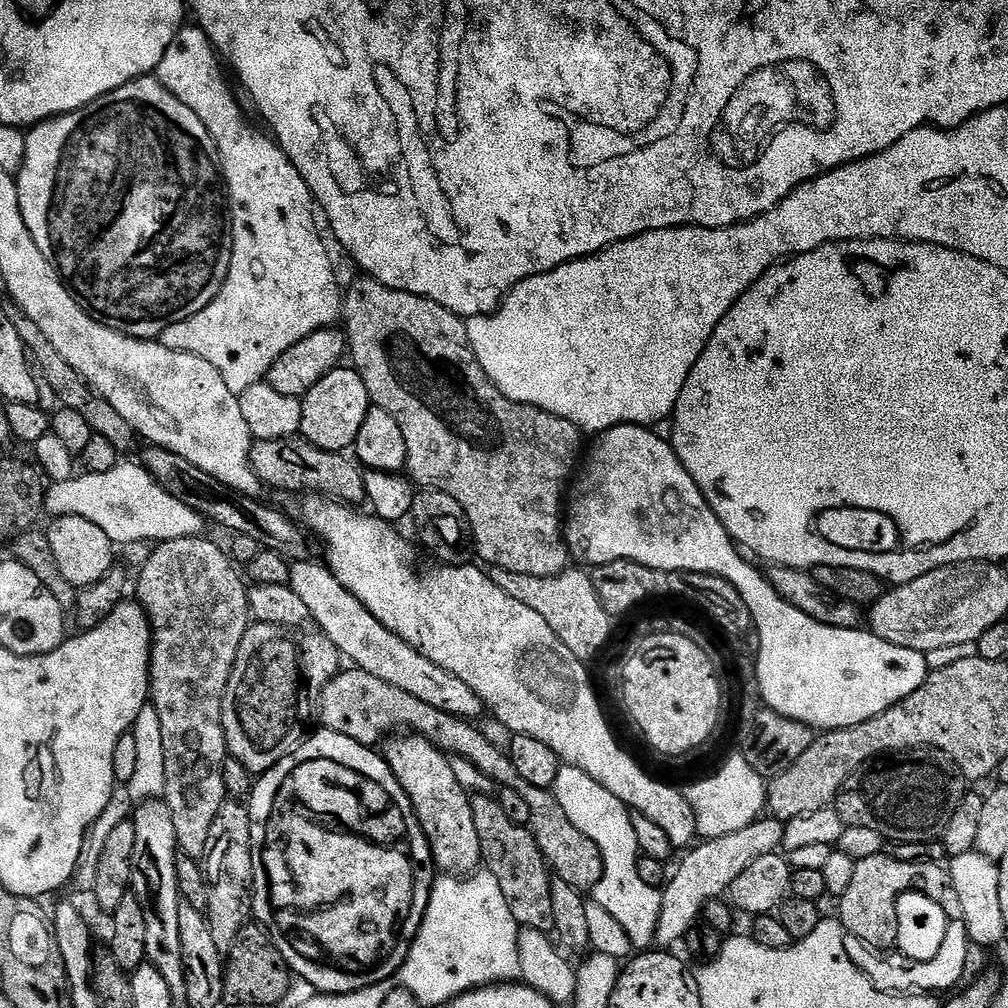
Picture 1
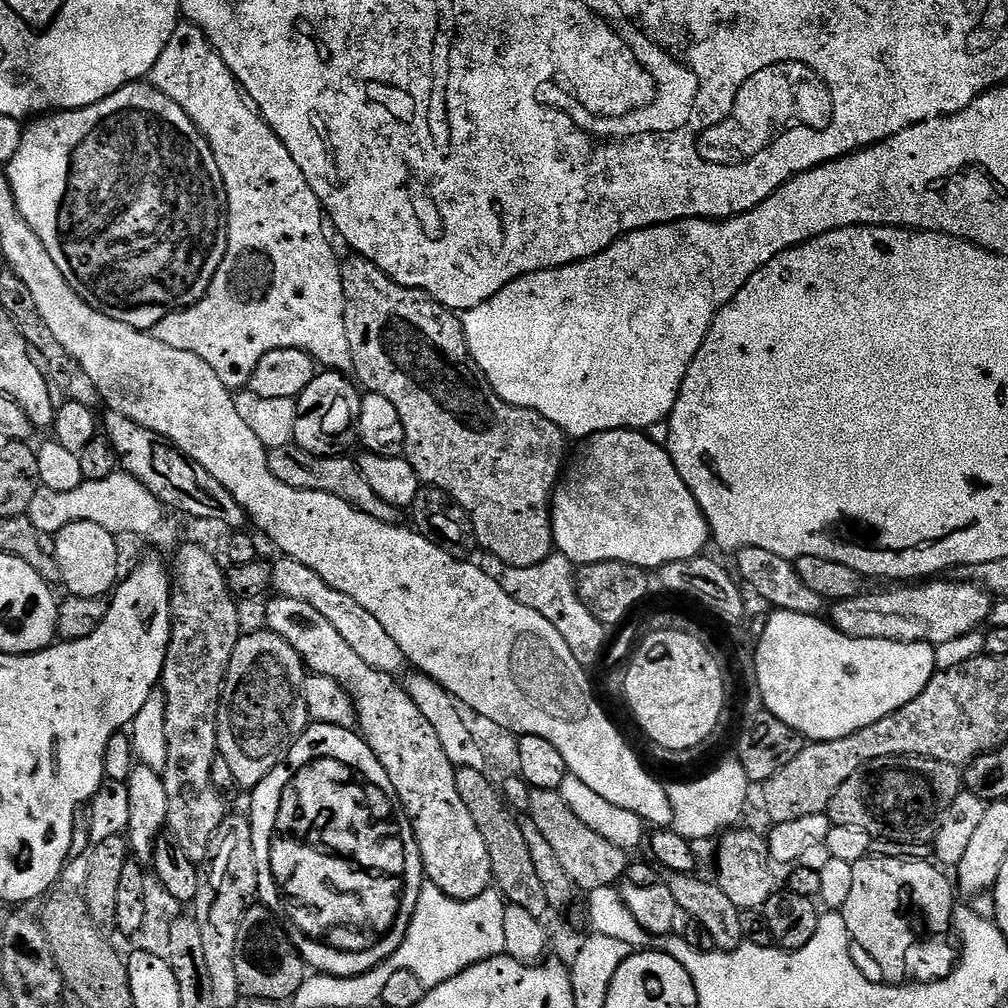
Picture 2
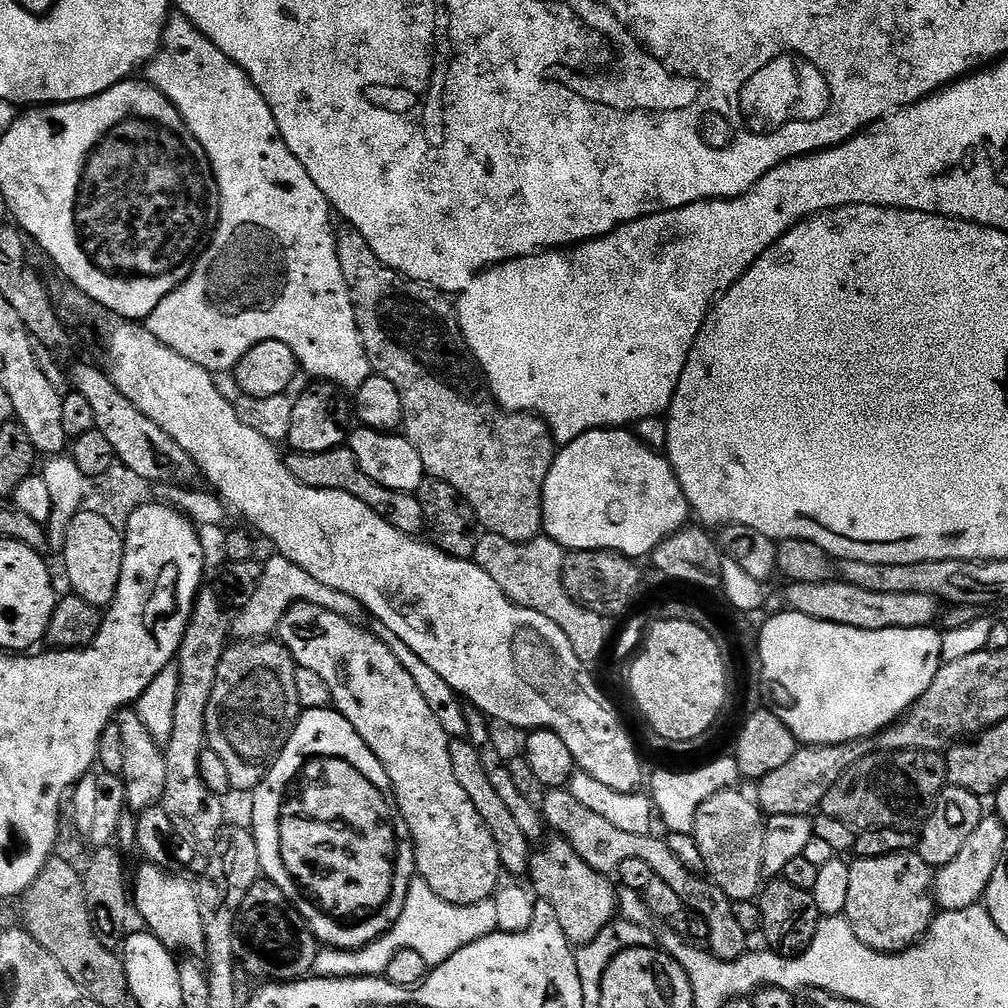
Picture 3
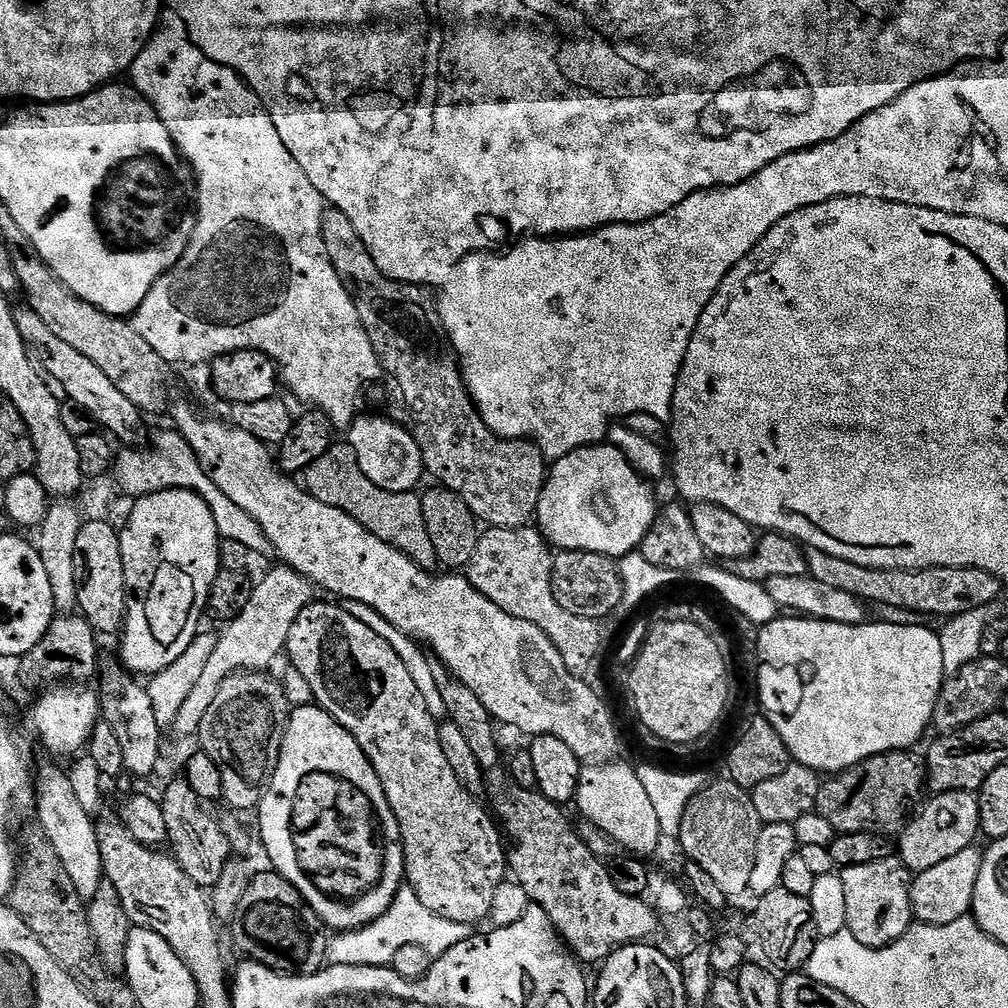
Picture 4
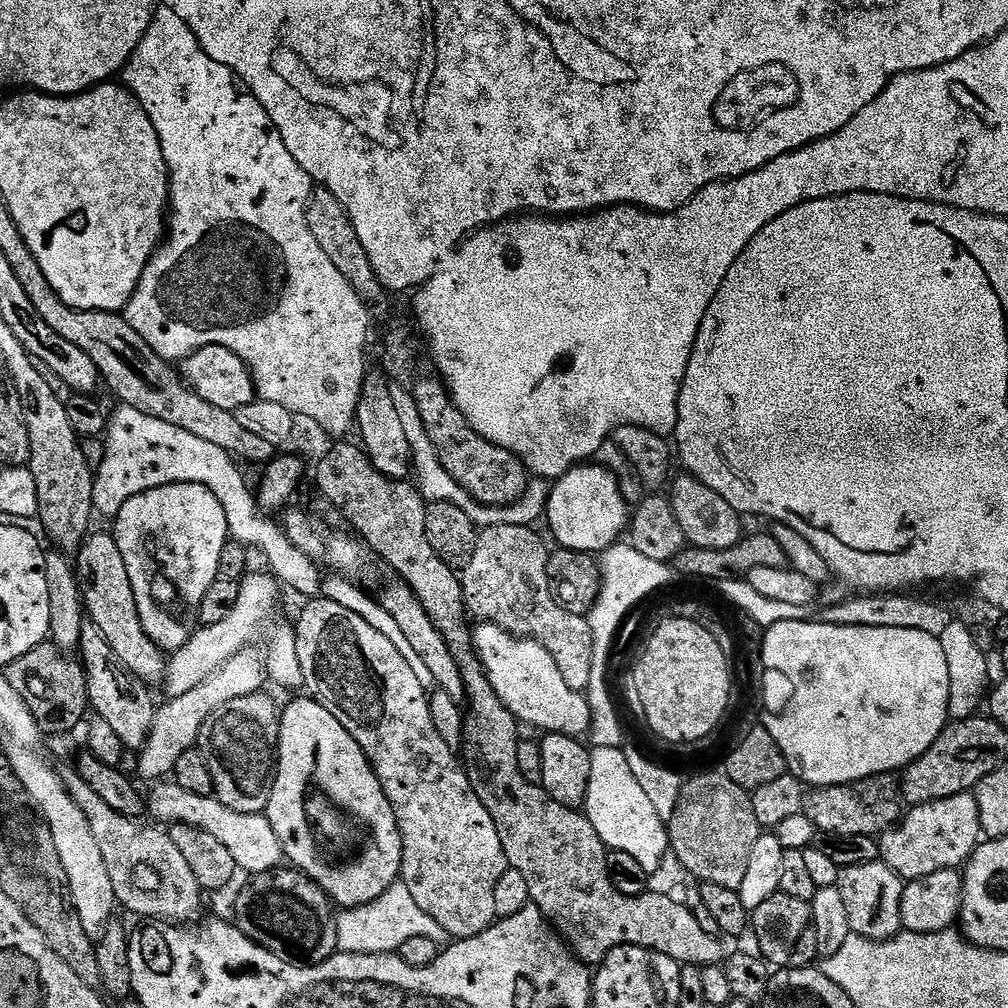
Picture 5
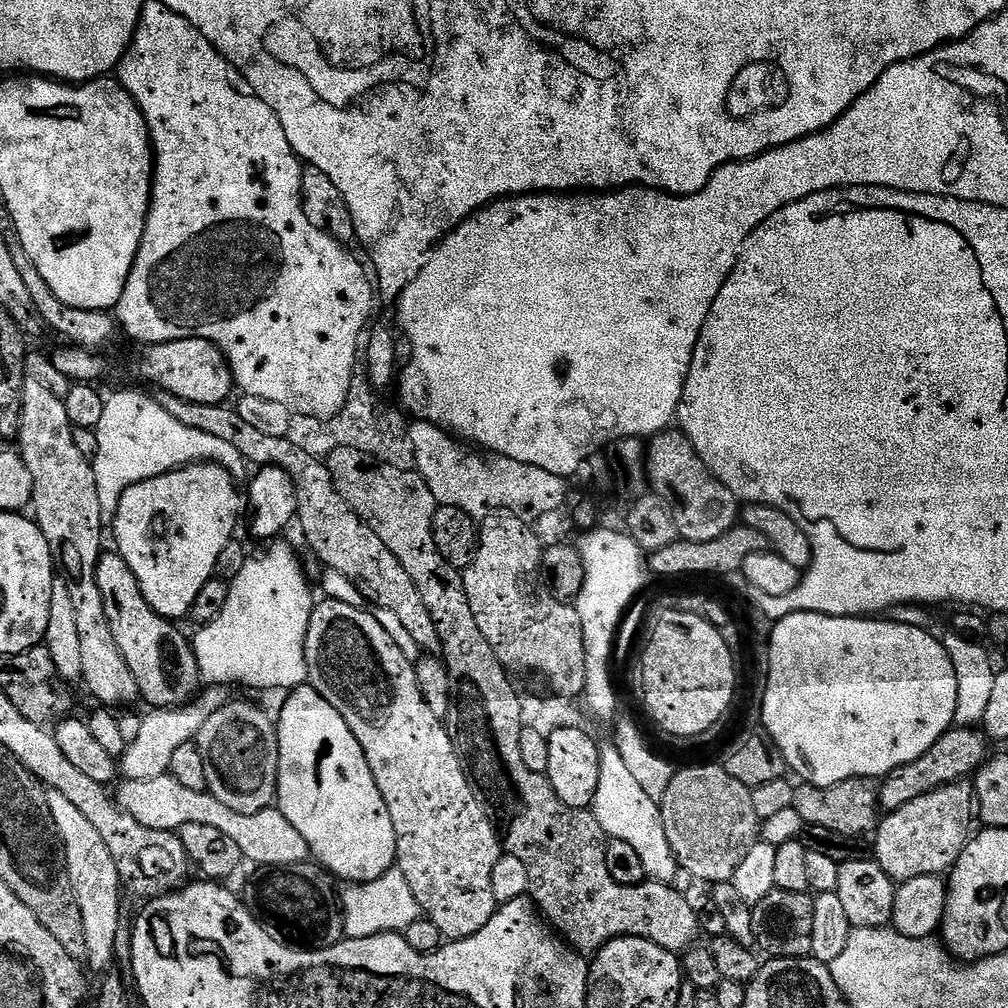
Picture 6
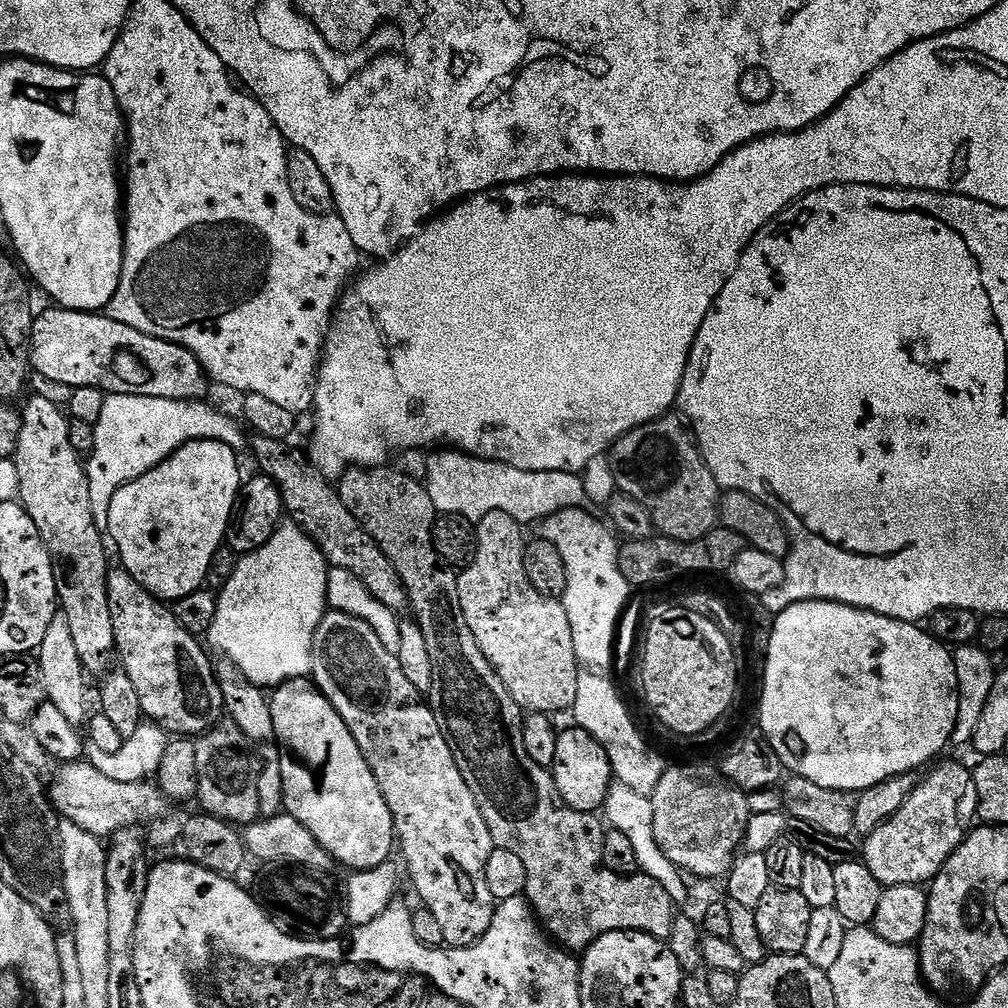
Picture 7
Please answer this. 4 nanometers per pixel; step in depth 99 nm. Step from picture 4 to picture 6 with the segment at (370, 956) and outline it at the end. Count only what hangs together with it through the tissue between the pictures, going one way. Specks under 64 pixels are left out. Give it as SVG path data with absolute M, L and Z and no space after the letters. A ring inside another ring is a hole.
M395 866L374 882L353 884L345 889L345 892L342 892L342 911L343 929L347 939L370 938L387 932L403 934L410 922L421 919L422 913L414 898L414 890L410 890L410 885L406 883L406 874L402 874L402 870Z

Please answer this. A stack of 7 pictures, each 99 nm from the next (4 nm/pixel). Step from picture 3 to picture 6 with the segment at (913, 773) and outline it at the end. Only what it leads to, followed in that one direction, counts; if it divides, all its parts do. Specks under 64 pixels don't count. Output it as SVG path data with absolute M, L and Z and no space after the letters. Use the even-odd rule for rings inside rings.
M859 776L858 778L846 778L846 782L834 782L834 786L814 786L801 783L793 791L792 807L798 810L798 814L807 826L822 826L822 830L830 830L839 836L853 838L863 837L863 832L871 833L878 823L880 810L880 789L875 779Z

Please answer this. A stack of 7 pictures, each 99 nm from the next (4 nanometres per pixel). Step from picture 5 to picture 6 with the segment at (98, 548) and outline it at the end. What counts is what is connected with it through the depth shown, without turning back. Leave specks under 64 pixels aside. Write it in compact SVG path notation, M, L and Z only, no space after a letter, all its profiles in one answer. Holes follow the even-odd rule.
M119 552L101 555L96 566L96 581L114 642L118 642L122 658L126 658L130 674L134 674L142 700L153 709L187 705L197 695L196 687L202 684L189 637L184 637L173 621L158 615L146 602L134 570L126 566Z

